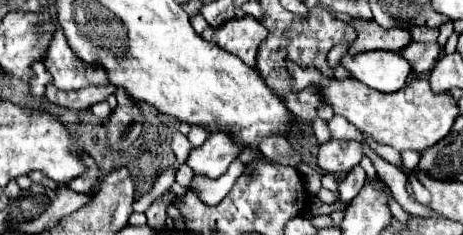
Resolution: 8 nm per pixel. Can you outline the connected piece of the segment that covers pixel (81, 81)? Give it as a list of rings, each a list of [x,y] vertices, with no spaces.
[[[55,31],[47,55],[45,67],[53,75],[53,85],[61,91],[83,89],[87,85],[103,85],[105,75],[103,69],[83,63],[67,45],[63,31]]]

